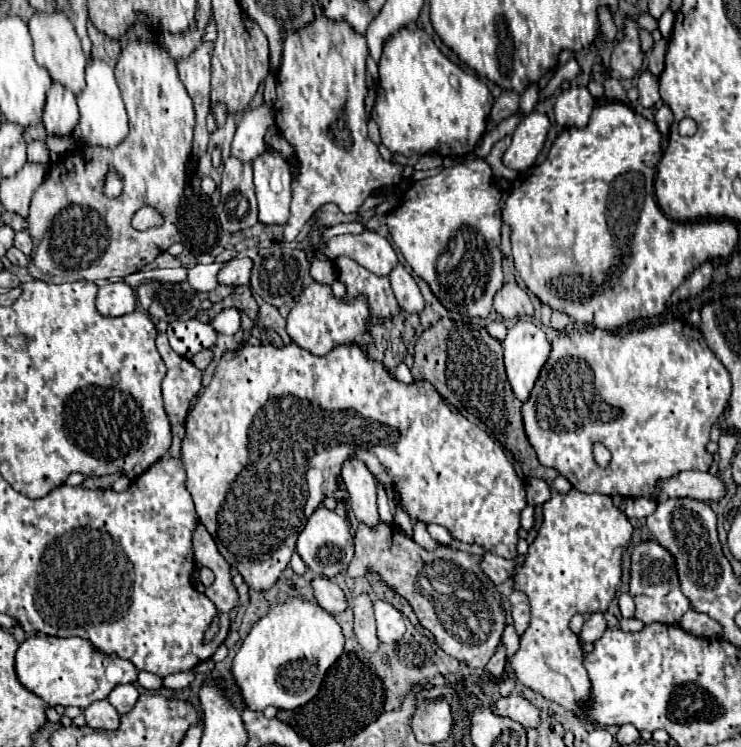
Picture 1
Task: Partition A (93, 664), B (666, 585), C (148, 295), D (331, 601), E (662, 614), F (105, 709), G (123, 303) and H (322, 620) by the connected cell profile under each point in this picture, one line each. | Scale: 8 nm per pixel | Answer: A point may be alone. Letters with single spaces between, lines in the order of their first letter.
A
B E
C
D
F
G
H

